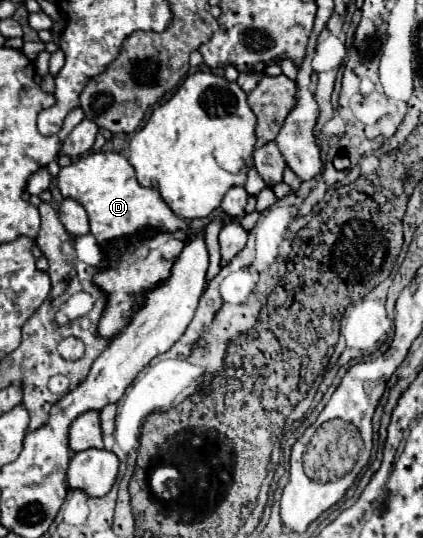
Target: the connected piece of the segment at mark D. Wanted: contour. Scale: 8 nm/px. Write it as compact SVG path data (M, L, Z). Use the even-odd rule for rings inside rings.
M97 152L97 154L89 154L85 158L79 158L73 164L61 168L57 182L59 182L59 190L65 198L75 198L83 204L83 208L89 214L91 232L97 238L97 242L103 246L105 258L109 260L109 266L101 268L99 274L95 274L93 282L107 294L107 308L99 322L99 334L103 338L113 338L119 334L119 330L123 326L129 324L129 314L133 312L133 308L137 308L143 302L145 290L157 286L161 280L165 280L169 276L169 270L171 270L177 254L181 252L181 248L187 242L189 226L185 224L185 220L181 220L179 216L173 214L173 210L161 200L161 196L155 188L139 186L133 166L129 164L127 158L123 158L117 152Z

